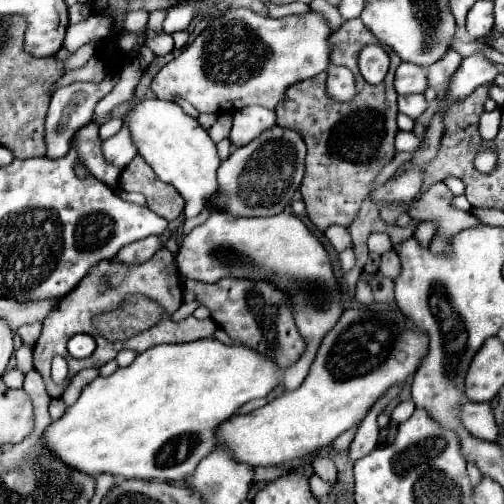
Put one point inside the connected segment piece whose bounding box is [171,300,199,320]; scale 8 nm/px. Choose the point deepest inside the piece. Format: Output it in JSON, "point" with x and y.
{"point":[186,309]}

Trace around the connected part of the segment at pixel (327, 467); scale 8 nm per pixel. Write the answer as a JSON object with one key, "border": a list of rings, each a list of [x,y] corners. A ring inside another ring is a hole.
{"border":[[[329,454],[313,456],[313,468],[315,468],[315,474],[321,480],[337,486],[337,468],[335,468],[335,464],[333,464],[333,460],[331,460]]]}

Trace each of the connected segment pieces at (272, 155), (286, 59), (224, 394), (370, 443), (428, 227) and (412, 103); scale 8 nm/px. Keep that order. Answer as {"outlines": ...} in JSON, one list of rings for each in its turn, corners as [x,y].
{"outlines":[[[[275,124],[247,146],[235,148],[233,154],[221,162],[217,170],[219,194],[215,208],[229,210],[233,216],[275,216],[291,204],[293,194],[303,180],[303,172],[305,142],[301,134]]],[[[231,8],[223,12],[221,16],[213,18],[209,26],[181,50],[169,64],[165,64],[159,74],[153,78],[151,88],[161,100],[171,100],[173,96],[181,96],[187,102],[195,106],[197,112],[213,112],[213,114],[223,114],[223,112],[237,112],[245,106],[259,104],[269,110],[275,110],[281,98],[285,98],[285,92],[289,86],[313,78],[321,72],[327,72],[331,64],[331,26],[327,18],[319,12],[309,10],[307,14],[301,16],[285,16],[279,20],[265,18],[255,14],[253,10],[247,8]]],[[[217,338],[187,344],[157,344],[137,354],[129,366],[119,368],[107,378],[95,378],[85,386],[79,400],[67,408],[63,418],[47,428],[45,442],[67,466],[91,476],[107,472],[125,480],[185,480],[217,446],[215,430],[245,402],[265,398],[279,384],[279,370],[273,360],[249,350],[249,346],[223,344]]],[[[393,388],[381,402],[375,404],[375,408],[367,414],[367,418],[363,420],[363,424],[357,428],[357,434],[349,446],[349,458],[355,462],[359,458],[363,458],[365,454],[369,454],[375,446],[377,446],[377,436],[379,436],[379,428],[377,428],[377,416],[379,412],[383,412],[383,408],[401,392],[401,388]]],[[[423,222],[423,224],[415,230],[415,238],[425,246],[425,244],[431,242],[433,230],[437,230],[437,226],[433,226],[433,222]]],[[[409,94],[409,96],[399,96],[399,112],[407,114],[409,118],[417,118],[425,112],[427,100],[423,94]]]]}

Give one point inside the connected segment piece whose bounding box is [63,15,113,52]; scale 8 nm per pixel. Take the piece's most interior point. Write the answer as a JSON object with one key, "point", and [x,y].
{"point":[77,35]}

